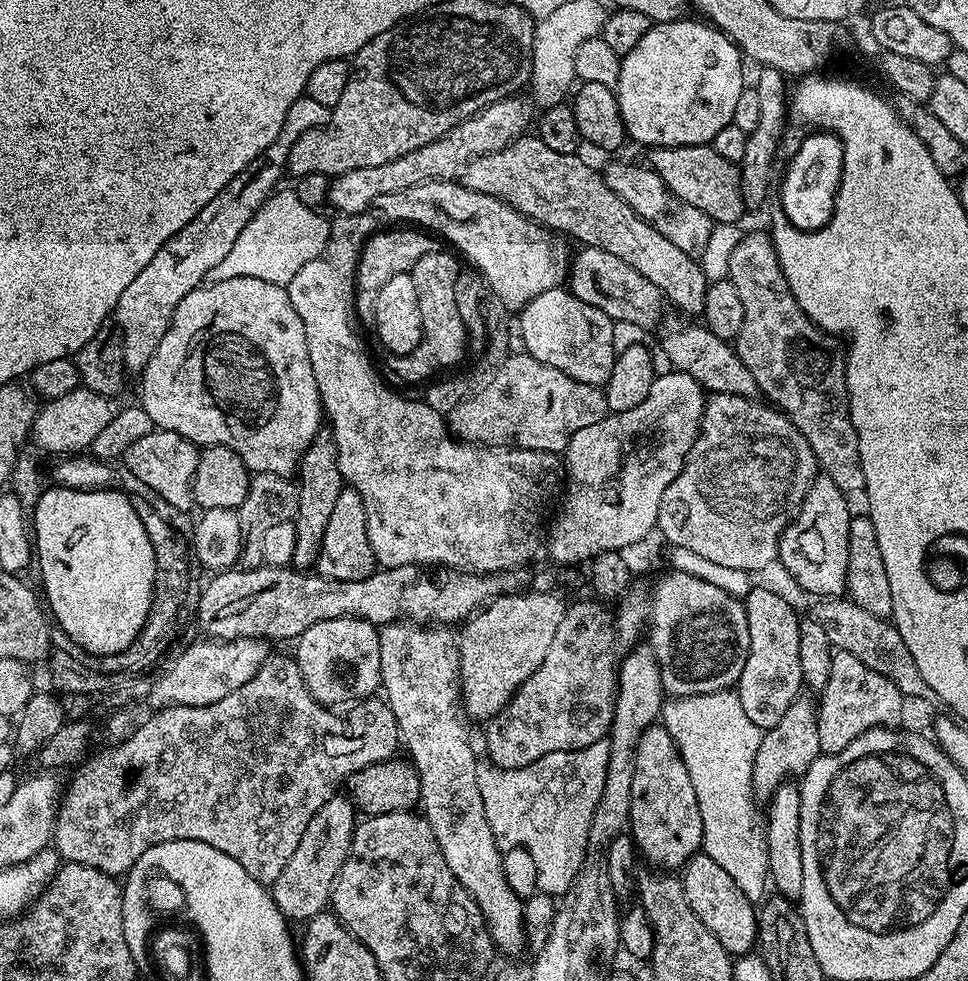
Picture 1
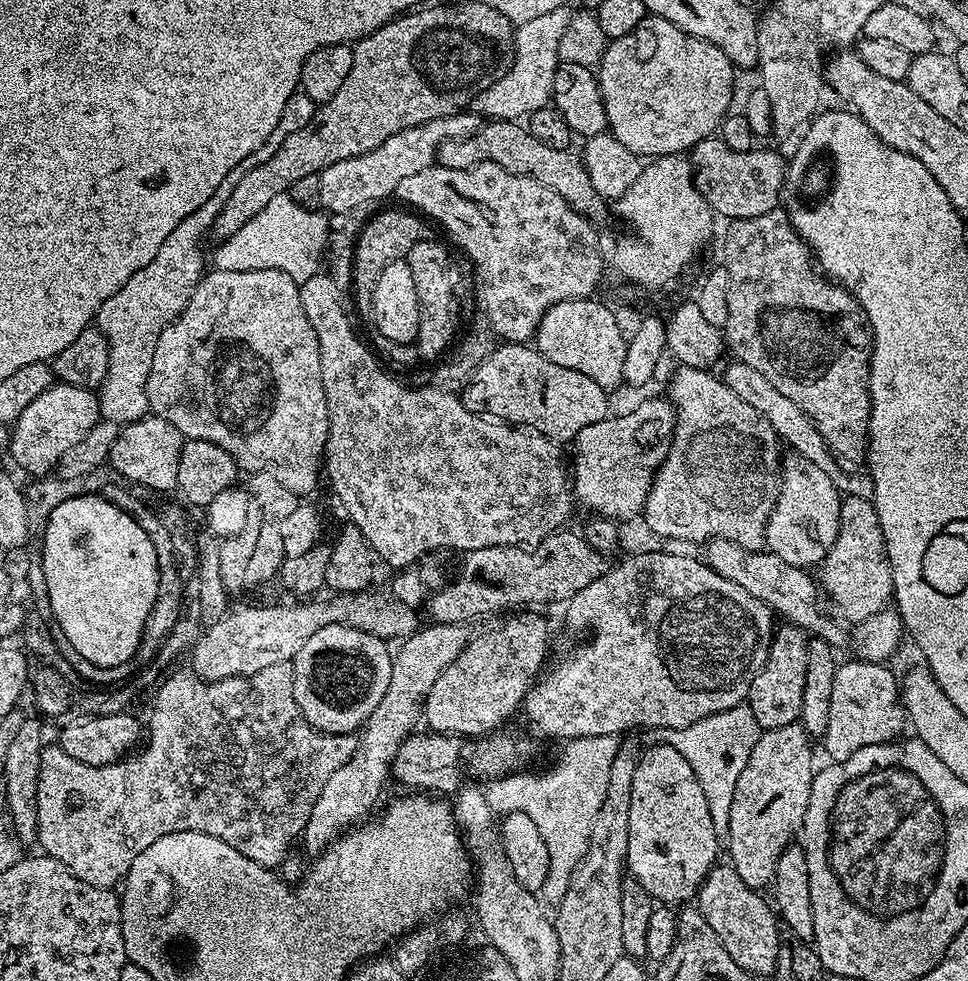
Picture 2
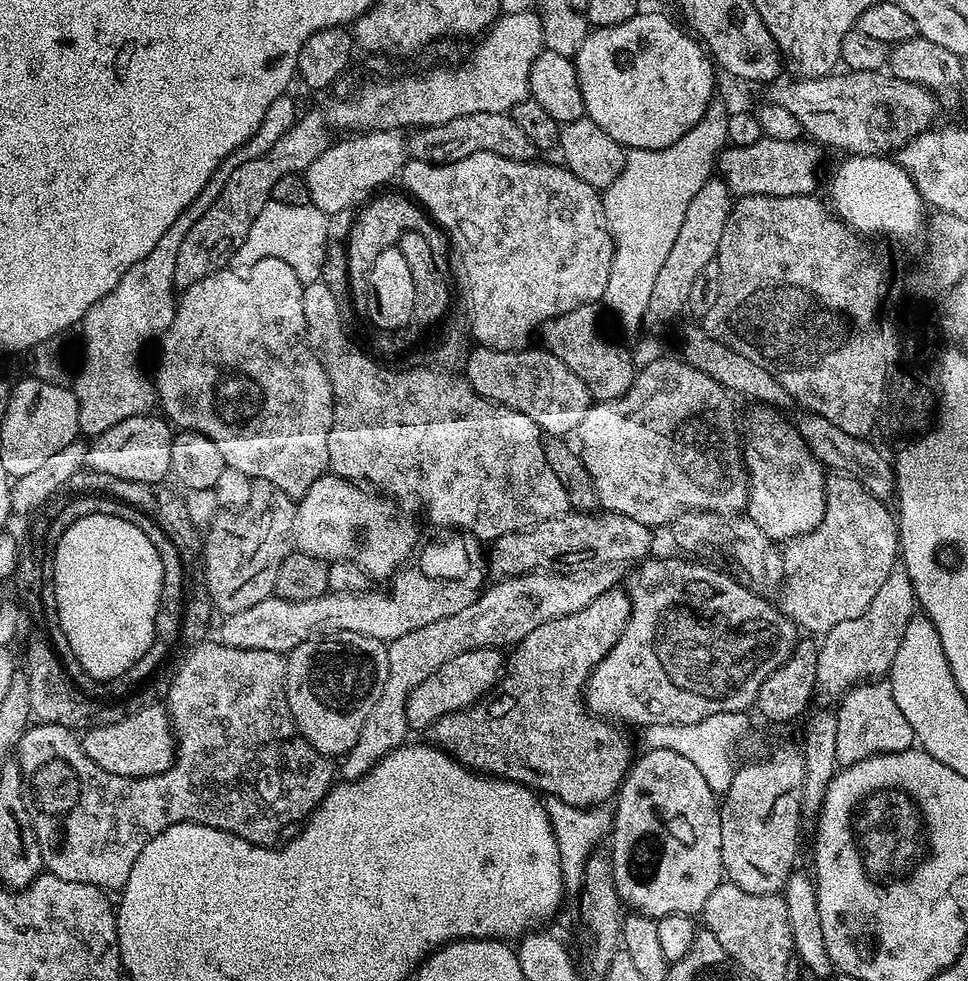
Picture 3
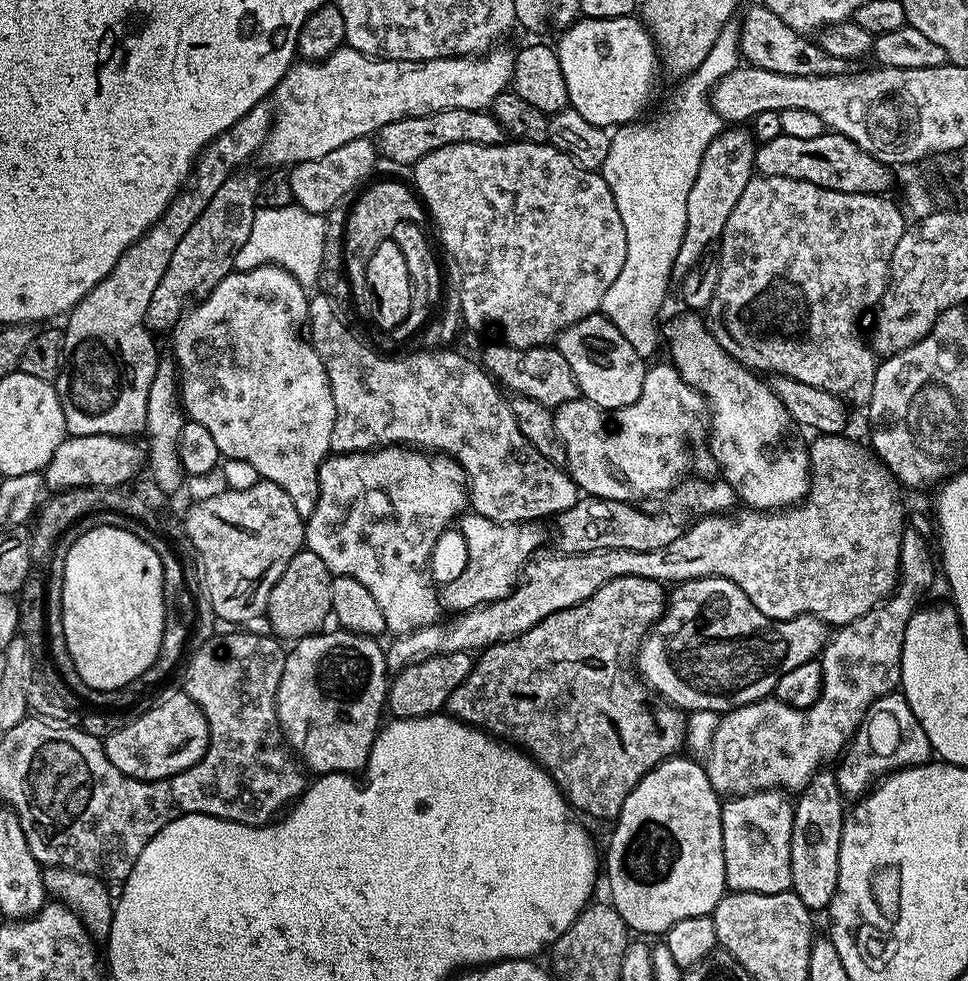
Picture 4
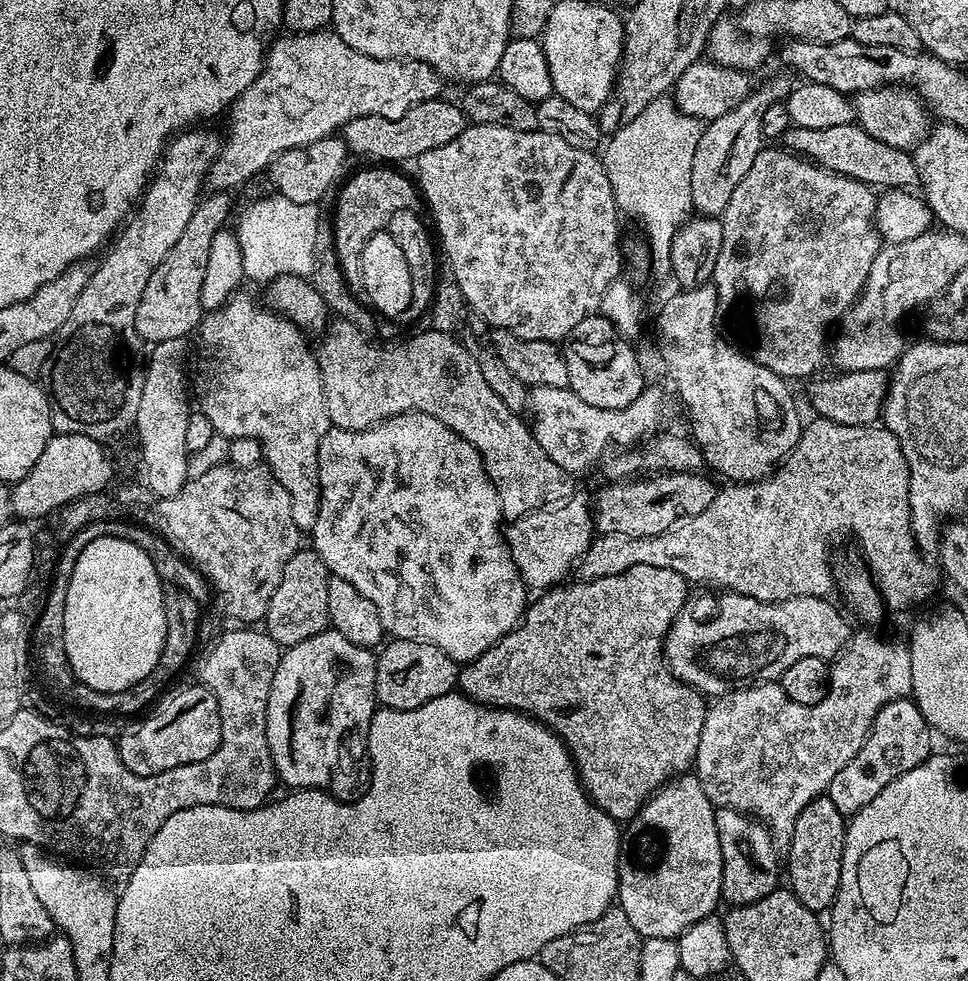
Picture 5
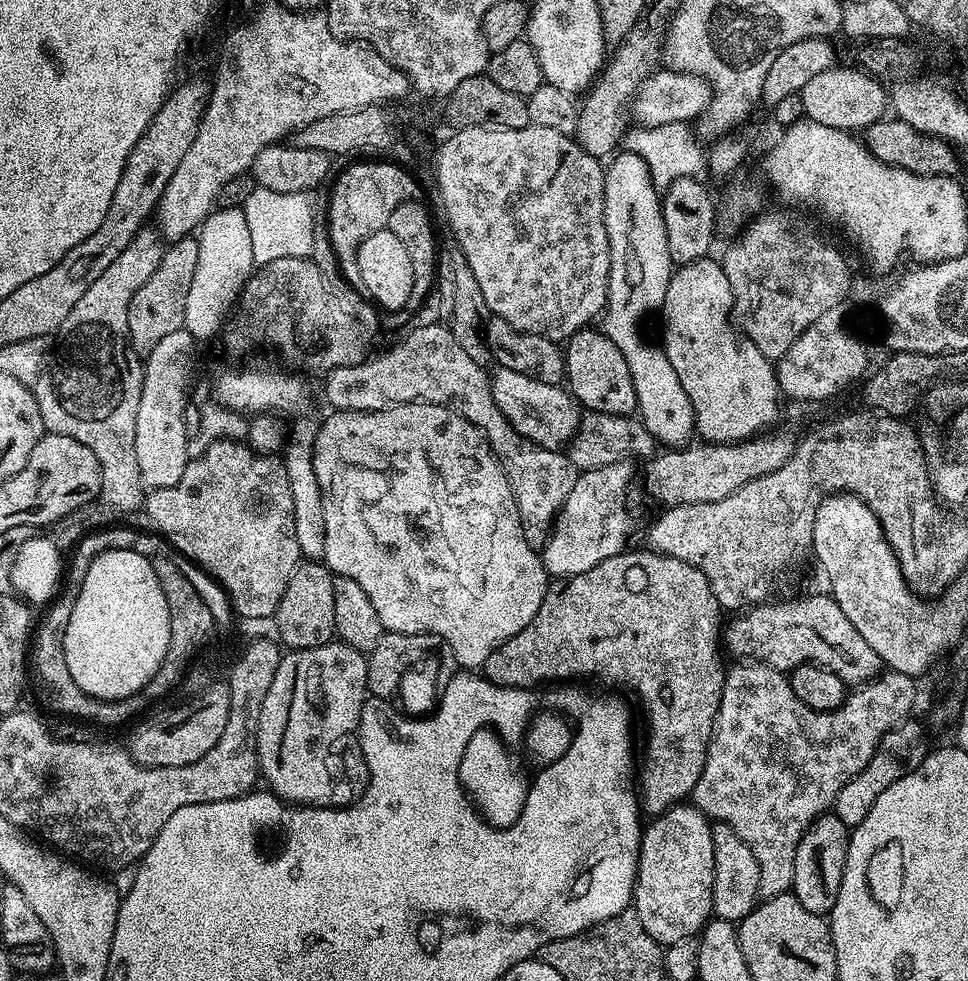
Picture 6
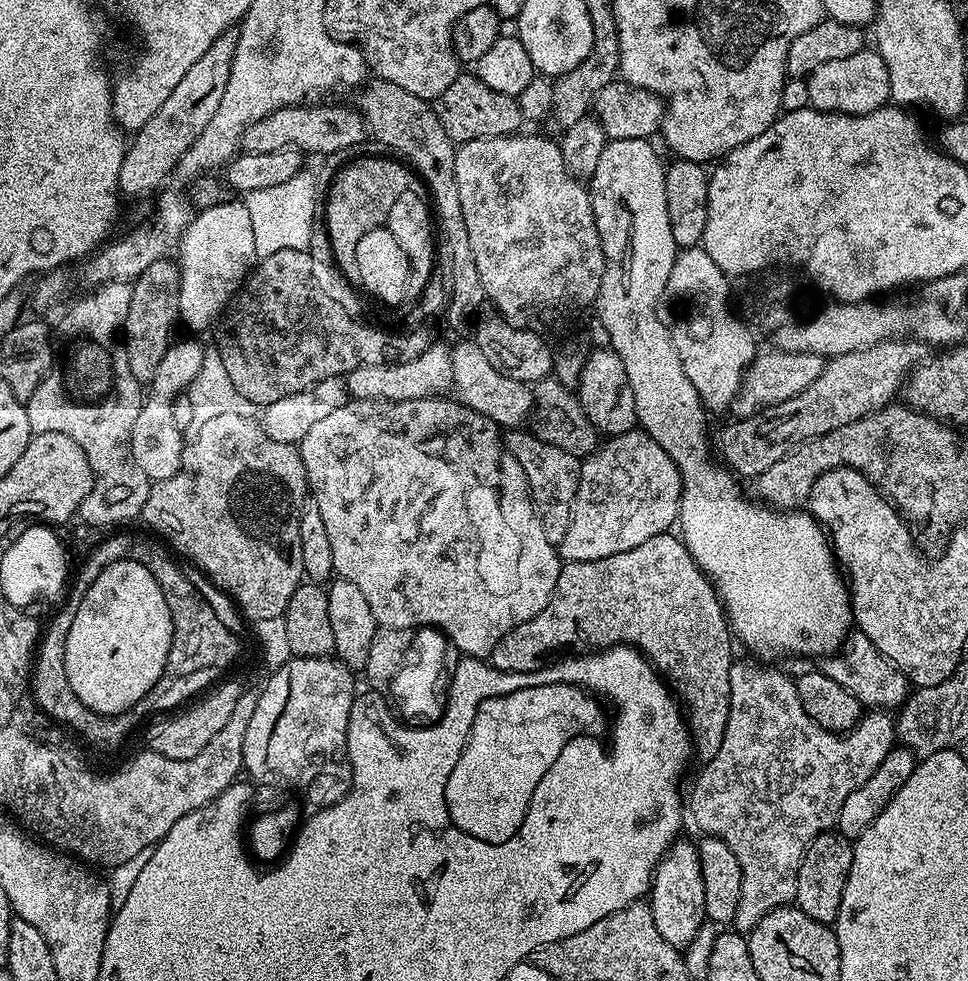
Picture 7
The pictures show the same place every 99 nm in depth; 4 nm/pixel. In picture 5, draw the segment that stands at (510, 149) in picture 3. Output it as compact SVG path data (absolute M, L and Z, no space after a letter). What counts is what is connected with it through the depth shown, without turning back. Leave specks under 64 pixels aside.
M437 98L430 102L422 102L402 118L382 118L381 116L363 116L345 124L342 129L344 145L348 147L353 157L365 156L368 162L383 162L388 166L399 165L399 160L419 161L426 150L438 150L438 146L446 146L446 142L454 142L462 130L466 130L470 123L464 115L463 107L459 103L451 104L445 98Z

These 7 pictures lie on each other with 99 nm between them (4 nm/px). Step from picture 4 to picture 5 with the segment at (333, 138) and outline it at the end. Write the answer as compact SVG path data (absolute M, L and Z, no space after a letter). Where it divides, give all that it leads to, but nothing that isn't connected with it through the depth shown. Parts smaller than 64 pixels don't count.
M335 31L284 34L272 41L260 76L232 104L227 113L228 136L223 137L218 158L212 164L206 181L212 190L239 189L251 175L264 172L278 154L325 140L339 133L345 124L363 116L402 118L406 110L441 95L442 78L426 62L417 60L379 60L362 54L337 36Z

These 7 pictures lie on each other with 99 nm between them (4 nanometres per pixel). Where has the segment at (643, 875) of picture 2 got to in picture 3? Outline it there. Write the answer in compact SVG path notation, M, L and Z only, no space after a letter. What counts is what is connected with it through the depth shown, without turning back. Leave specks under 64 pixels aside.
M648 748L645 756L635 761L624 777L615 797L612 818L612 877L621 901L633 913L659 918L670 914L695 917L703 913L706 900L725 879L722 862L721 801L706 786L698 766L669 748Z

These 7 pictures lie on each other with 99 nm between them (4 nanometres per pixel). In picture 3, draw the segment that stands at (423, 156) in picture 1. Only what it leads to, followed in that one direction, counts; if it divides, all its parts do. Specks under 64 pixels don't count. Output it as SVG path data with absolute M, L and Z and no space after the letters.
M399 128L361 132L347 138L349 140L340 140L337 144L336 141L329 143L328 149L318 154L318 158L314 158L302 174L311 204L329 217L338 214L338 210L359 205L365 198L383 189L387 180L395 181L406 163L406 136Z

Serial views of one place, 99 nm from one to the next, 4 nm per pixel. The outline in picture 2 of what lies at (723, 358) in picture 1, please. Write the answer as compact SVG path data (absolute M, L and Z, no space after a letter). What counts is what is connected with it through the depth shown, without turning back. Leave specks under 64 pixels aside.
M734 360L731 365L722 372L722 379L728 388L734 390L738 398L742 398L747 405L753 406L758 414L762 414L773 430L775 430L777 437L784 443L784 441L791 447L789 448L795 455L807 458L818 466L820 470L825 470L826 474L830 474L831 480L834 481L835 486L843 495L862 497L864 499L871 499L873 494L873 480L871 476L862 473L848 473L841 468L834 455L826 448L825 440L817 432L817 427L814 426L809 416L790 398L783 397L781 393L774 386L770 385L758 370L753 367L746 366L745 363Z

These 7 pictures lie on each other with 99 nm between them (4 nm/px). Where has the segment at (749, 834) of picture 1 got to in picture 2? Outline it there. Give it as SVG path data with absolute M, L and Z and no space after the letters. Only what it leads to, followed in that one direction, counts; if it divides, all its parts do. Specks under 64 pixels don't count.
M746 706L710 714L685 728L655 729L657 741L674 746L674 750L678 750L678 754L690 762L690 770L694 770L694 778L698 778L702 794L706 794L706 806L710 806L717 833L727 833L730 806L734 802L734 786L738 786L746 758L750 758L750 750L754 750L754 742L758 742L761 731L754 714Z

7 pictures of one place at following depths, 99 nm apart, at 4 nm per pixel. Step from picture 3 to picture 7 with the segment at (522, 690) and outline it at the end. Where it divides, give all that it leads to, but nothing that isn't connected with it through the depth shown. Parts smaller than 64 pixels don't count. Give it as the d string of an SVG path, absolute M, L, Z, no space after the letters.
M671 531L646 538L642 546L622 550L622 554L610 554L610 558L567 561L560 569L550 602L546 602L544 609L534 614L534 618L522 622L522 626L514 626L510 634L501 638L494 646L490 662L503 672L537 672L557 654L587 654L614 648L618 644L640 649L686 705L686 723L690 729L695 759L706 762L714 758L714 754L718 754L718 746L722 746L730 710L734 637L726 609L711 580L694 562L683 539Z

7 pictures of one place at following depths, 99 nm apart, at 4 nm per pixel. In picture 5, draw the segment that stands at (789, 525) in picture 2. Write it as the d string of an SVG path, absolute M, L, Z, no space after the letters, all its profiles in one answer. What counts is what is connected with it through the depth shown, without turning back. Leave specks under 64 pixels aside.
M709 282L697 288L686 288L676 290L676 293L665 302L660 308L660 313L656 316L656 344L660 347L660 360L664 363L664 368L668 371L668 376L672 379L672 384L676 387L676 392L680 395L682 403L688 407L688 420L692 423L691 439L704 453L704 463L710 469L721 472L725 476L725 481L739 482L741 484L751 484L759 480L765 480L776 471L778 465L789 456L794 450L802 431L802 419L796 413L796 400L792 397L792 392L788 389L789 381L783 376L774 374L766 366L762 366L757 360L752 359L747 352L741 350L731 339L723 340L720 332L716 329L716 316L718 320L718 301L716 299L716 286Z

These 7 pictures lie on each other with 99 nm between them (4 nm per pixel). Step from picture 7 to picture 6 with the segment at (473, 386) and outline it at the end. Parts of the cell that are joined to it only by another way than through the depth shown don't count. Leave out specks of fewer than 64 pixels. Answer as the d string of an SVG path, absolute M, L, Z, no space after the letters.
M497 367L490 376L494 402L498 410L530 442L543 448L563 449L576 435L580 426L582 408L579 403L560 384L538 382L518 370Z

